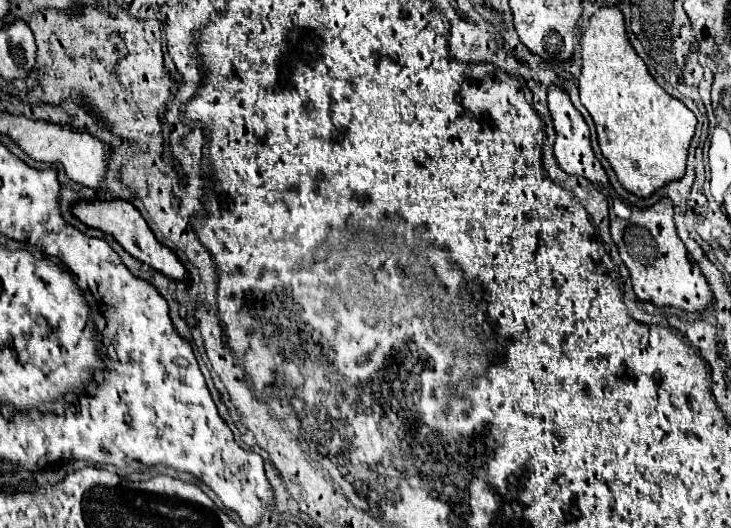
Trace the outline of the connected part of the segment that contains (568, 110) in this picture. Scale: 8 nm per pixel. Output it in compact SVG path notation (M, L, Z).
M550 85L550 89L548 89L548 109L550 109L554 131L556 131L554 157L560 165L560 169L570 173L570 175L586 177L596 187L608 187L610 185L608 175L606 175L602 163L596 159L596 155L592 151L592 145L590 145L590 129L588 129L584 117L580 115L580 111L572 105L570 95L566 93L566 89L560 89L560 85Z

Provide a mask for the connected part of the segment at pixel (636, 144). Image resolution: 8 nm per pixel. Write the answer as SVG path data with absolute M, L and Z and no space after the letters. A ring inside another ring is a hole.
M600 7L582 29L580 47L582 47L582 75L578 79L580 101L592 115L596 123L600 151L610 161L624 189L636 193L638 197L648 197L650 193L664 187L666 183L680 179L686 169L686 153L690 147L690 139L694 137L696 117L682 101L676 101L674 97L670 97L650 77L644 61L636 55L634 47L628 41L624 17L620 9Z

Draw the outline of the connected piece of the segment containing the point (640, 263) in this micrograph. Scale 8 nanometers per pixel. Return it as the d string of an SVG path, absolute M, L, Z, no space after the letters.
M662 197L658 203L646 209L634 209L630 219L610 215L610 231L614 243L618 245L620 257L630 271L638 299L650 301L658 307L680 307L684 311L700 311L712 303L712 295L702 271L694 261L688 259L686 247L676 235L670 197Z

